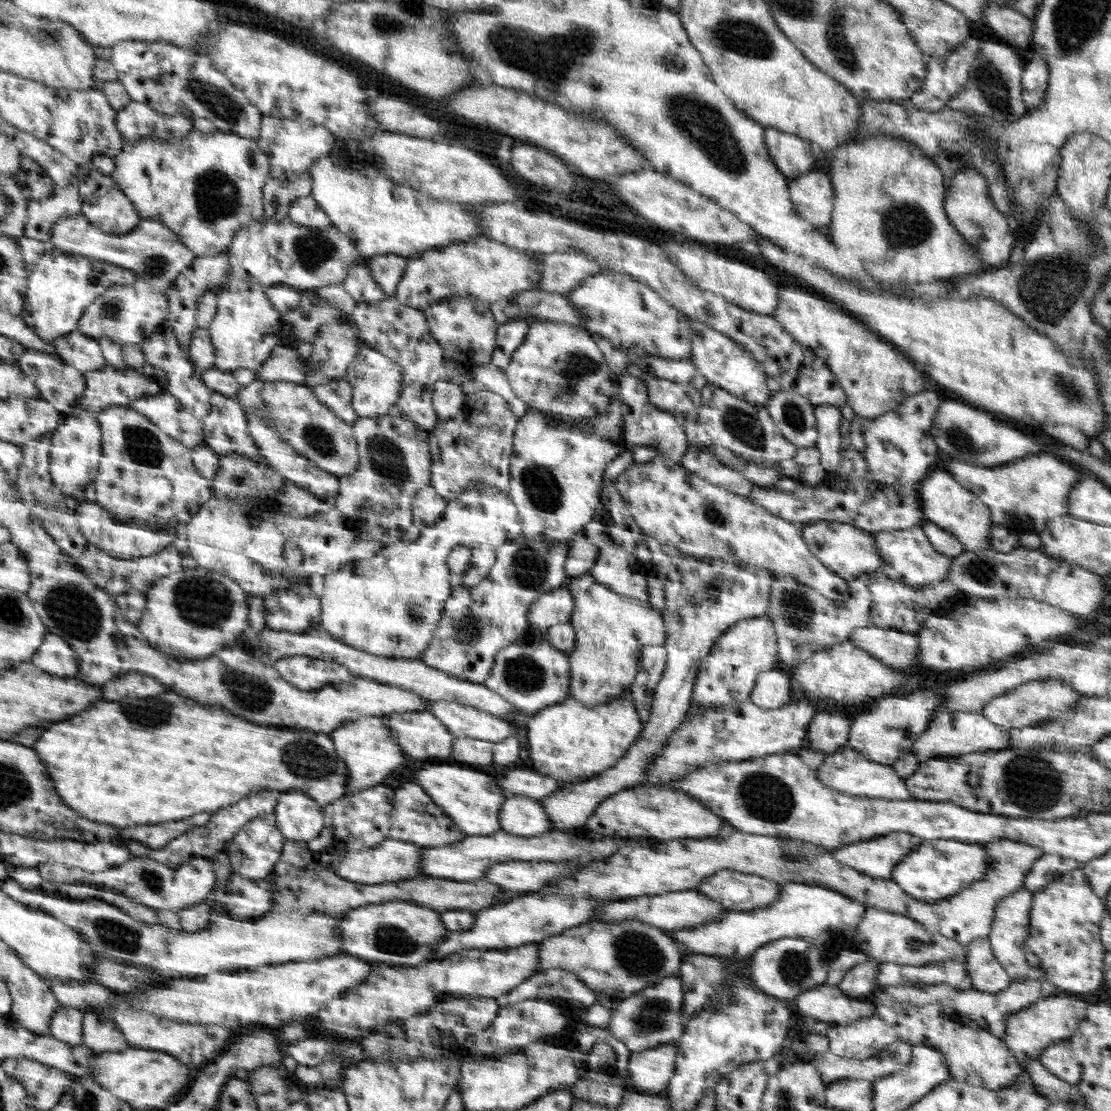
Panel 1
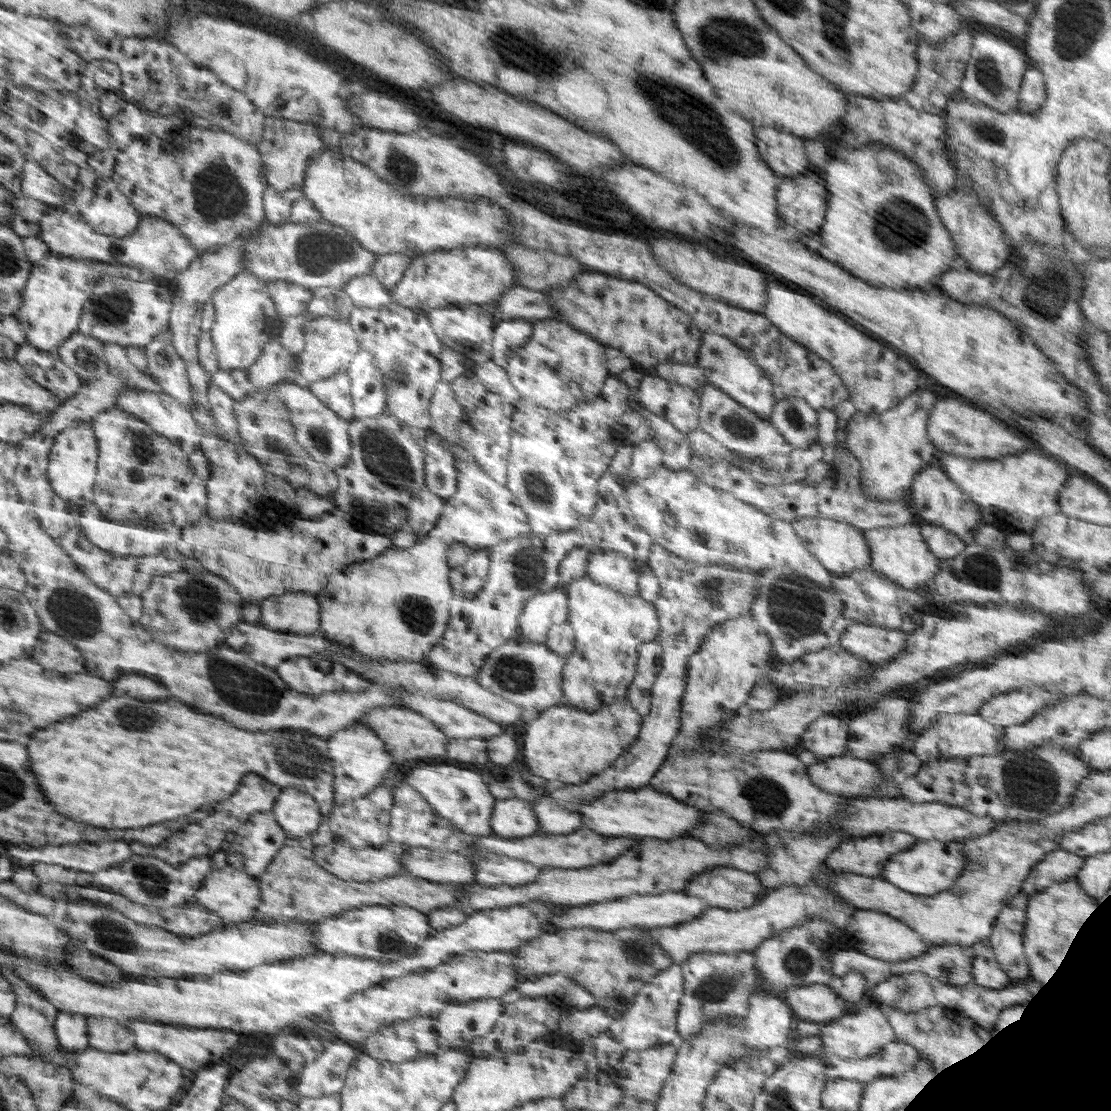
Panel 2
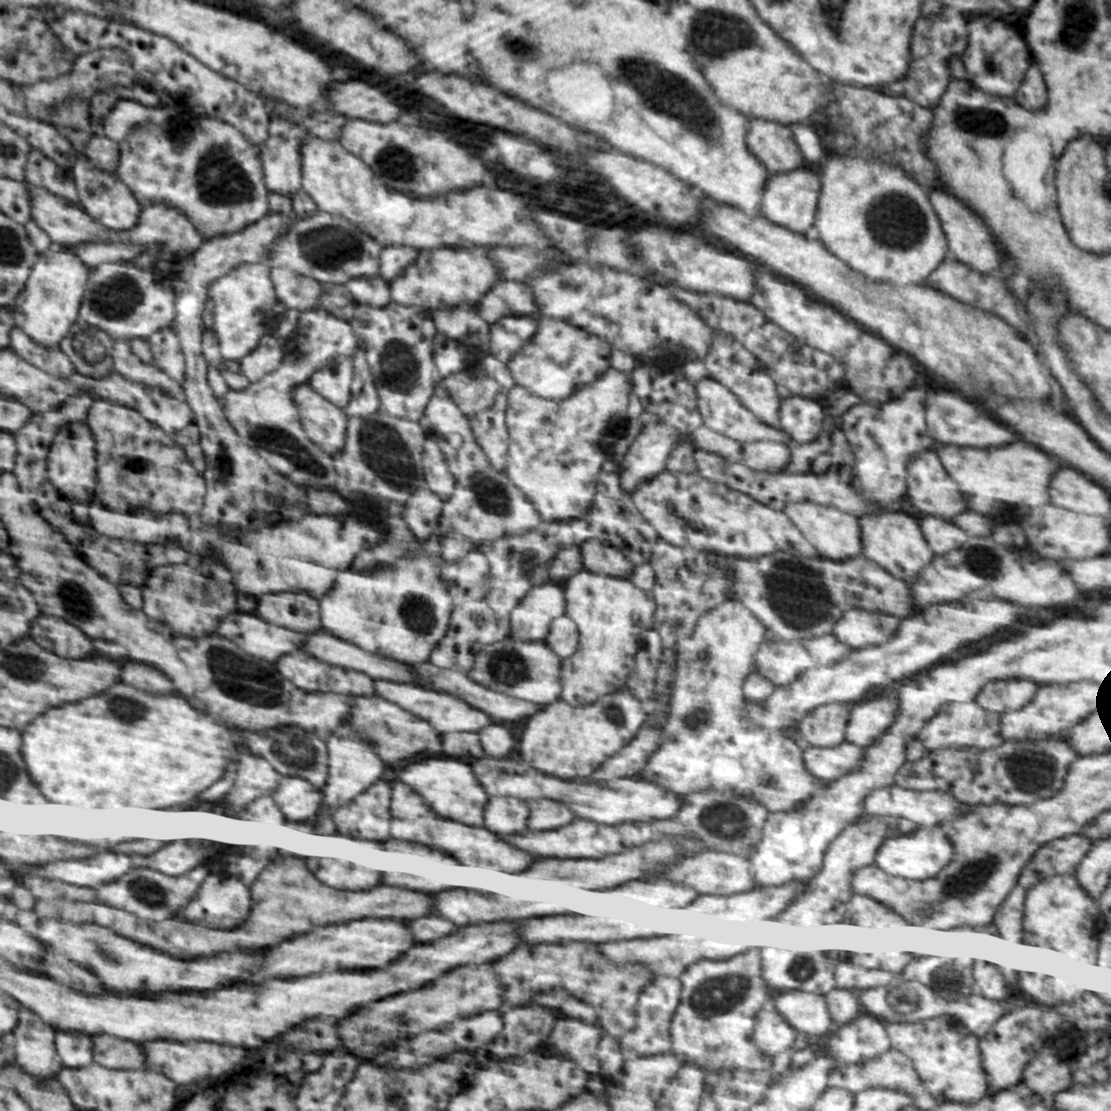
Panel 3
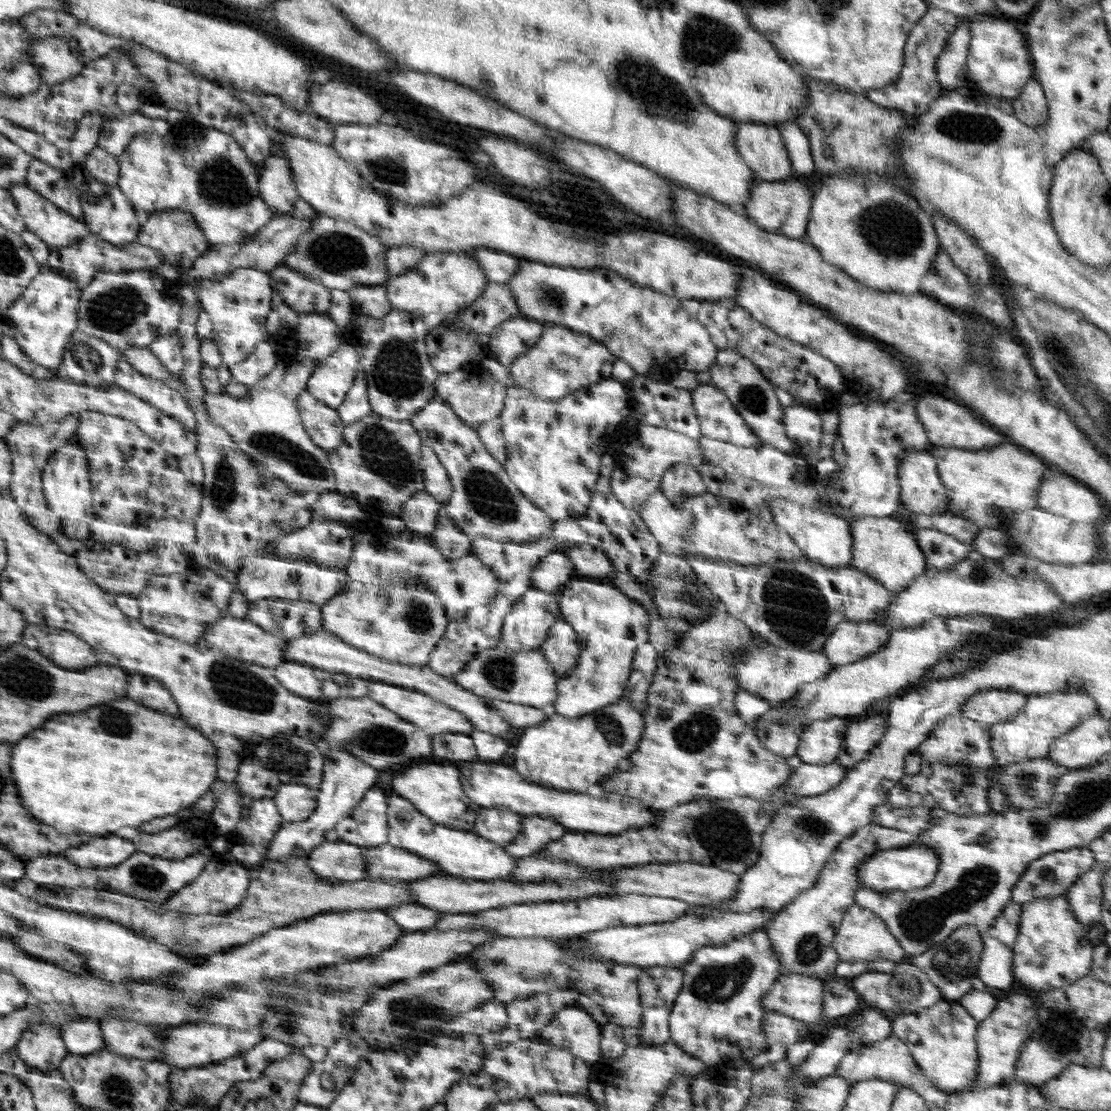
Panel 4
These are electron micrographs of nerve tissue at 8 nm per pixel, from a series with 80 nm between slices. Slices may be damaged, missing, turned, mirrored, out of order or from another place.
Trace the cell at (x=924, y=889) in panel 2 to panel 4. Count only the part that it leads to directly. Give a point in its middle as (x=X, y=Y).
(x=906, y=869)

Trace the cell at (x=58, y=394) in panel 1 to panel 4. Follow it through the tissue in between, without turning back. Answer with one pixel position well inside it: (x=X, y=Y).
(x=12, y=352)

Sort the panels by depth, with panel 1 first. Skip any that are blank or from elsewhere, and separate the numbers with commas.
1, 2, 3, 4

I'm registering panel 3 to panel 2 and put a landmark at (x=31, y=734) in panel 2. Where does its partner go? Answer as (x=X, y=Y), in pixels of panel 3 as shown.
(x=33, y=721)

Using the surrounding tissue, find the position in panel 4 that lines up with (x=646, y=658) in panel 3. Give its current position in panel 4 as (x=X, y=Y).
(x=644, y=670)

